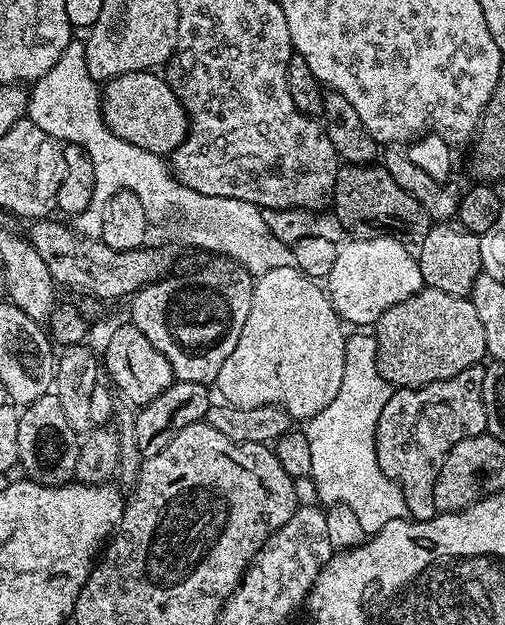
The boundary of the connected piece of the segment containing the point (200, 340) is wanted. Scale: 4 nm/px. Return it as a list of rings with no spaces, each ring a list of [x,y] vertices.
[[[215,256],[211,262],[203,262],[196,270],[188,274],[168,273],[155,282],[136,290],[131,302],[130,325],[141,328],[141,333],[169,360],[176,379],[180,382],[196,382],[202,386],[214,383],[217,372],[221,372],[221,364],[229,357],[229,352],[237,348],[237,336],[241,336],[241,328],[245,325],[245,316],[249,316],[249,304],[253,296],[255,283],[253,276],[241,264],[232,258]]]

